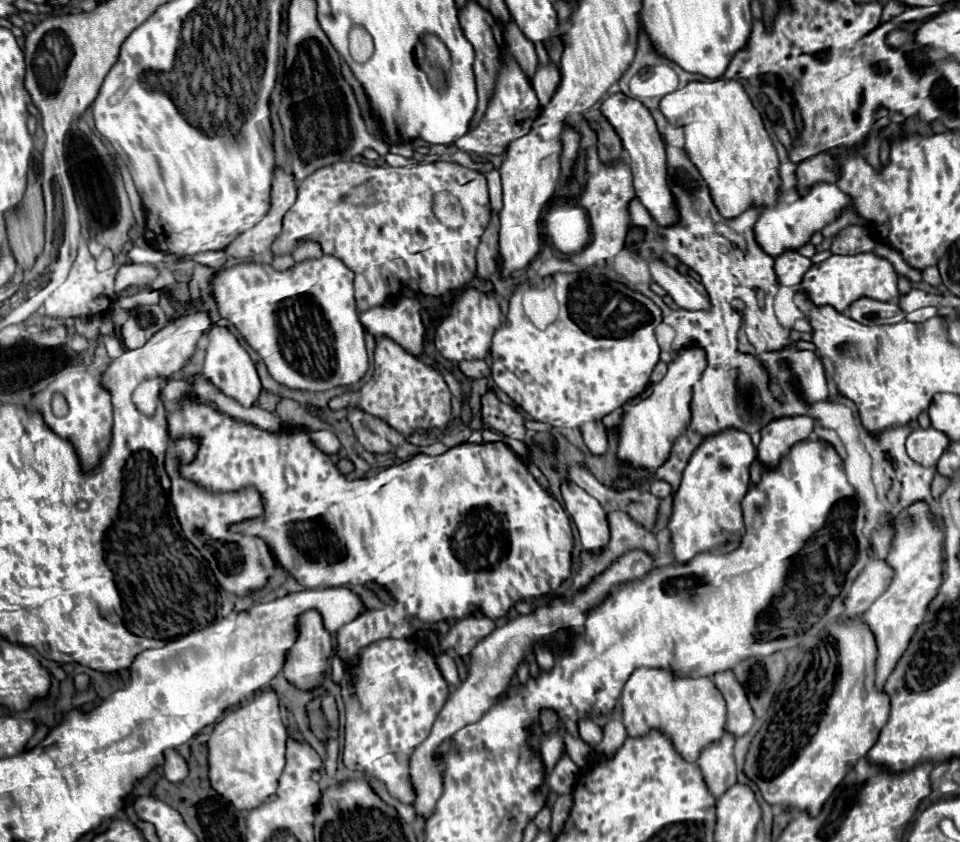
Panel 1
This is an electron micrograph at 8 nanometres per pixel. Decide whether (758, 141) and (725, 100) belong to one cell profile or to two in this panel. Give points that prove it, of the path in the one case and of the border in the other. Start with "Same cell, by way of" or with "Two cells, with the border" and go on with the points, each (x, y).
Same cell, by way of (754, 132)

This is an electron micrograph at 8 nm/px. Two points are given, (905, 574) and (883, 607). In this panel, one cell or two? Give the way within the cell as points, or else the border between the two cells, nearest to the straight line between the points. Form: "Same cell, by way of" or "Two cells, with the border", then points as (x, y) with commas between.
Same cell, by way of (893, 593)

